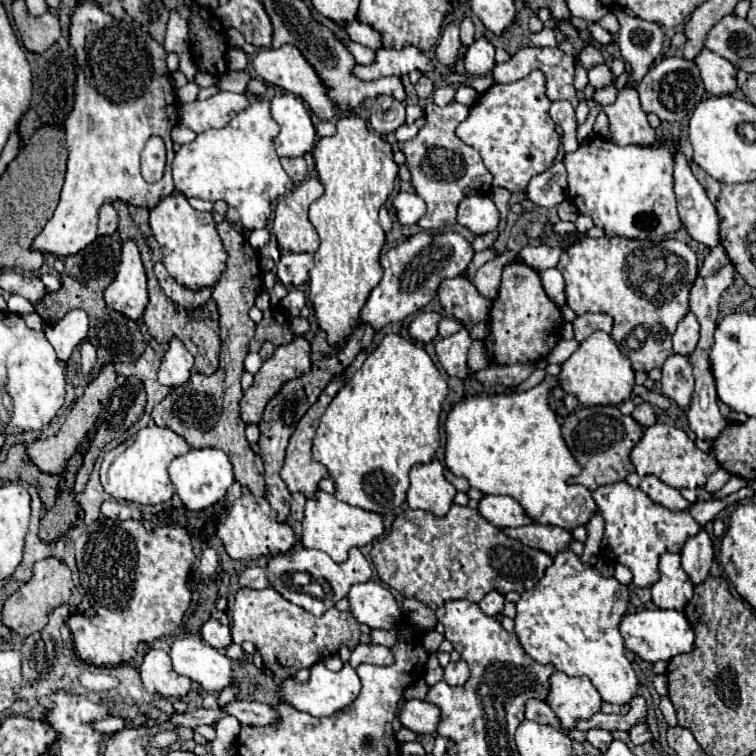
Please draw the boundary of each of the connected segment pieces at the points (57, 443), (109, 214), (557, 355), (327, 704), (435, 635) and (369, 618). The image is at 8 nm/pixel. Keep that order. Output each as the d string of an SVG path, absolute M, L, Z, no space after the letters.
M111 362L103 364L99 376L97 376L95 380L89 382L89 386L85 388L83 396L77 398L77 402L73 404L71 414L67 414L67 420L65 420L65 424L61 426L61 430L59 430L55 436L47 438L47 440L35 440L33 444L27 444L27 454L29 454L31 460L39 466L41 472L47 472L47 474L59 474L59 472L65 470L67 460L75 454L75 450L79 448L79 444L83 442L83 438L87 436L87 432L93 428L93 424L95 424L97 416L101 414L103 406L107 404L107 400L109 400L113 388L115 388L115 378L117 378L117 374L115 374L113 364L111 364Z
M103 204L101 210L99 210L99 234L105 234L105 236L111 236L115 230L117 230L117 212L111 204Z
M561 340L557 342L557 346L547 354L547 364L563 364L575 350L579 348L579 344L575 340Z
M341 646L341 658L343 658L345 666L339 672L331 672L331 670L327 670L327 666L323 662L317 662L315 666L311 666L311 676L309 676L307 682L297 682L295 678L285 678L281 682L281 690L279 690L281 692L279 694L281 702L297 708L299 712L307 712L311 716L317 716L317 718L331 716L331 714L339 712L341 708L349 706L357 698L357 694L361 690L357 672L347 664L349 654L351 654L351 650L347 646Z
M432 630L427 632L427 634L423 635L421 642L423 642L423 646L430 654L437 654L439 651L439 645L445 639L443 634L438 633L436 630Z
M369 580L363 584L353 584L347 600L351 604L349 610L359 624L391 630L401 622L401 610L393 594L377 582Z

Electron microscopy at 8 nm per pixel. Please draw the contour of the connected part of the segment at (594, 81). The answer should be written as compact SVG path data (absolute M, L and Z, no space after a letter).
M599 64L599 66L591 68L591 72L589 72L589 84L591 84L595 90L601 90L601 88L613 84L615 80L617 80L617 78L613 76L613 72L609 70L607 64Z

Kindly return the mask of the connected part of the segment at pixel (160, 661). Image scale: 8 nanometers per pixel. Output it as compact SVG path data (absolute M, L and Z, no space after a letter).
M151 648L143 664L139 668L141 680L147 692L151 694L163 694L163 698L183 698L191 690L191 680L187 676L179 676L173 670L171 658L165 650Z

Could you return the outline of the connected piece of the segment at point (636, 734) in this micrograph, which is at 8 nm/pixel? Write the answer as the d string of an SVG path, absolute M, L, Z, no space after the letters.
M637 724L635 728L631 728L629 736L631 736L631 742L633 742L635 746L641 746L641 744L645 744L647 740L651 740L651 732L649 732L649 728L647 728L645 724Z

